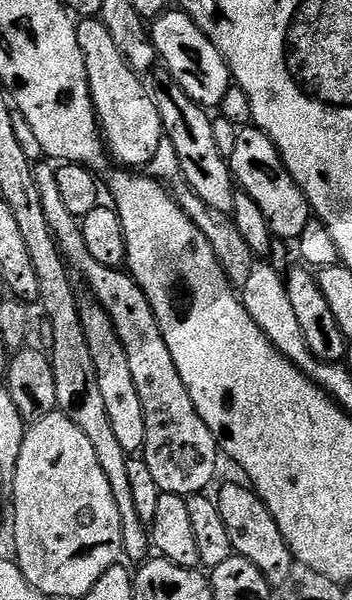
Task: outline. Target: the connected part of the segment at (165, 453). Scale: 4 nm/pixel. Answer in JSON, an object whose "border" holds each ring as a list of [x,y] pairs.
{"border":[[[50,163],[39,164],[34,170],[34,178],[40,187],[40,199],[44,203],[44,216],[48,219],[48,227],[52,227],[67,264],[75,274],[82,273],[83,279],[90,284],[89,292],[102,304],[104,311],[108,311],[112,327],[116,327],[116,335],[120,335],[120,343],[124,343],[124,351],[128,351],[132,380],[136,383],[140,404],[144,407],[144,421],[148,423],[144,460],[152,470],[152,479],[156,479],[156,487],[160,487],[162,493],[185,498],[205,494],[218,473],[218,441],[208,423],[200,419],[188,395],[188,387],[184,387],[184,379],[180,379],[180,371],[176,371],[176,363],[172,363],[172,351],[168,351],[168,343],[164,343],[152,303],[148,303],[148,295],[144,295],[129,272],[121,268],[110,269],[92,259],[84,243],[81,220],[74,217],[68,207],[64,207],[56,184],[55,166],[46,164]]]}

